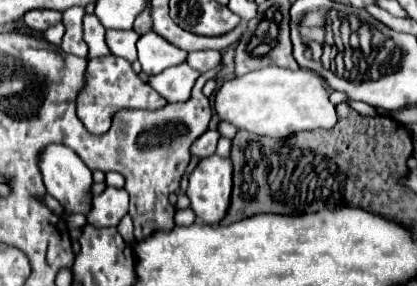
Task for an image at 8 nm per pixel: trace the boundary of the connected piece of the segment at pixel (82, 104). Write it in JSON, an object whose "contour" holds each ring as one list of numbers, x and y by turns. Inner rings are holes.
{"contour":[[99,57,91,59,85,71,85,83,77,97,77,117,85,121,89,133,105,133,111,127,113,115,121,109,161,109,167,101,151,89,149,83,143,83,137,73,129,67,129,61,117,57]]}

